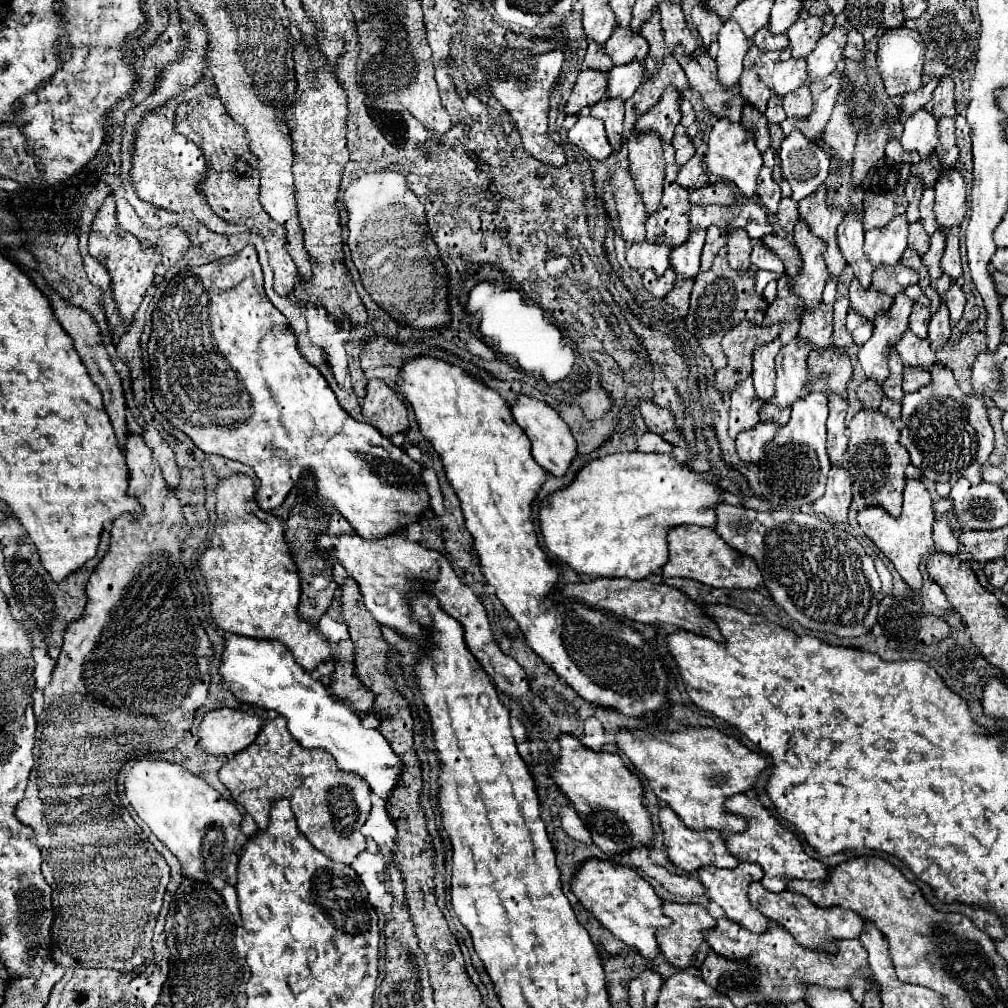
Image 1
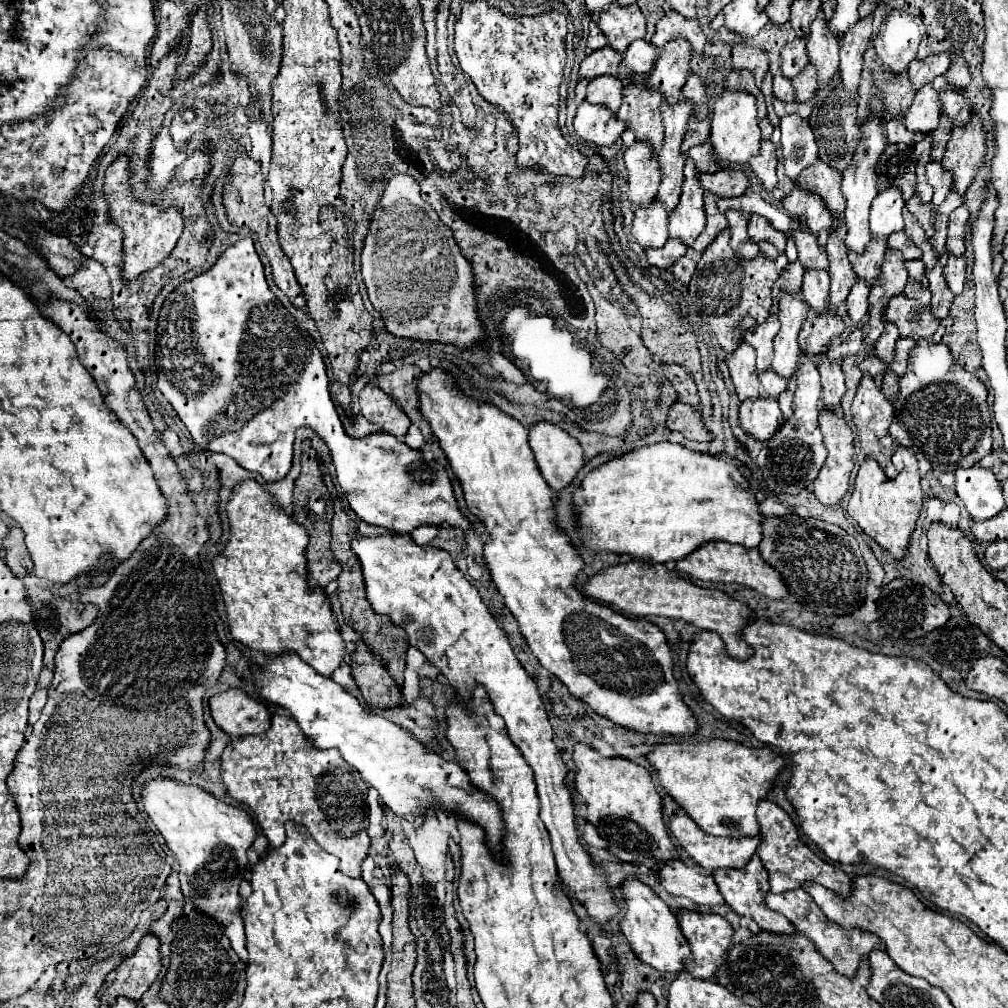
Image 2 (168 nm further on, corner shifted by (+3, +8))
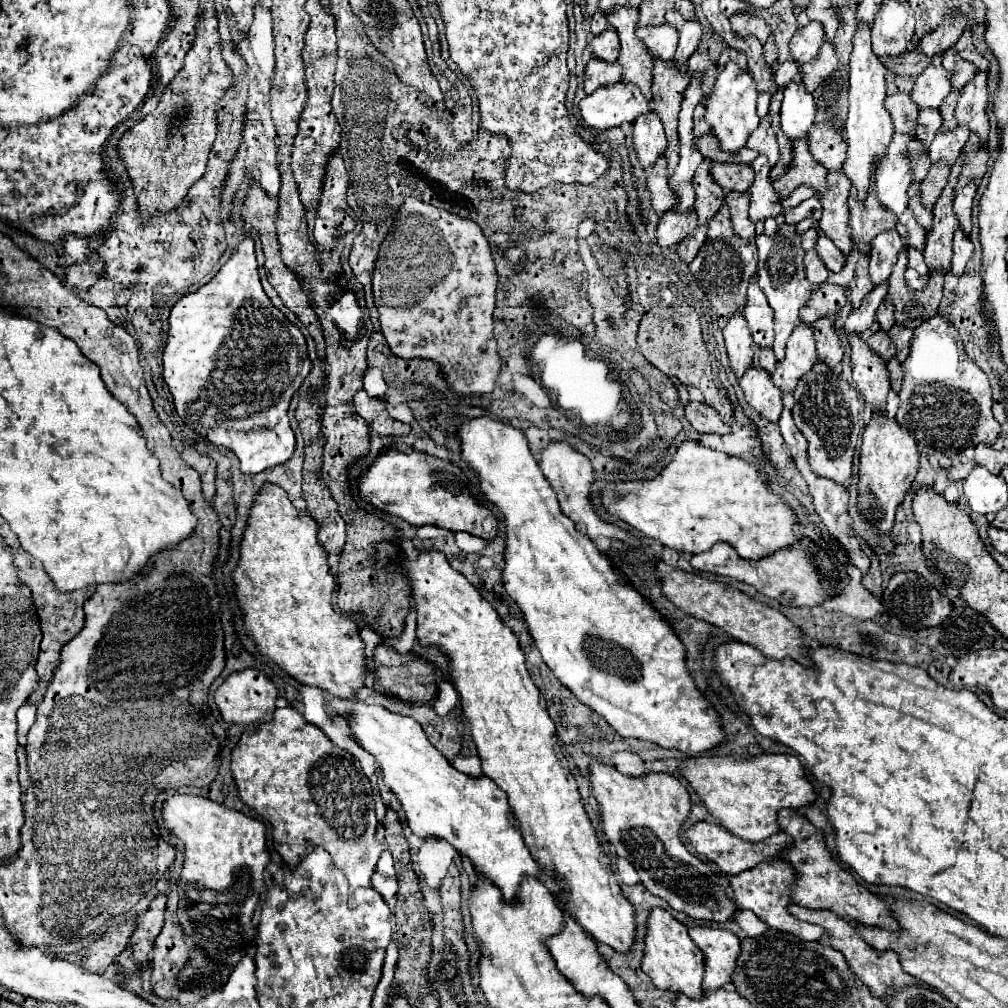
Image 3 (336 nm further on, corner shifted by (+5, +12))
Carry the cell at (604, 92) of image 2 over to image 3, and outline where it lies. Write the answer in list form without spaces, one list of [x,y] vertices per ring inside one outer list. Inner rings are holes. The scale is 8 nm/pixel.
[[[592,57],[586,65],[586,75],[584,75],[584,91],[590,95],[596,91],[600,85],[612,85],[620,81],[622,69],[618,63],[608,65],[606,61],[600,61],[598,57]]]

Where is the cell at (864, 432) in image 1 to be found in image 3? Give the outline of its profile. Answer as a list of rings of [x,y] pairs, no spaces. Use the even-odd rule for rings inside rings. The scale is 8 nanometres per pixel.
[[[850,333],[848,341],[852,347],[852,377],[856,389],[862,391],[868,405],[884,409],[882,405],[886,405],[886,393],[890,389],[886,361],[876,355],[860,335]]]

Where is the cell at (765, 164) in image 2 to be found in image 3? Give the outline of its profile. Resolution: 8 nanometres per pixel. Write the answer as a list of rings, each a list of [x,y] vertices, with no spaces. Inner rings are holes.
[[[766,115],[760,125],[756,127],[756,131],[752,131],[752,137],[748,139],[746,147],[750,149],[756,149],[758,153],[764,153],[770,161],[770,165],[774,165],[778,161],[778,143],[776,143],[776,135],[772,131],[772,125],[770,125],[772,117]]]

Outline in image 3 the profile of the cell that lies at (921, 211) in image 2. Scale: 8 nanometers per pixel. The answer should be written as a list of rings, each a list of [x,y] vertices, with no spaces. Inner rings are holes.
[[[932,165],[926,179],[920,183],[922,189],[922,203],[926,209],[932,209],[934,203],[938,201],[942,189],[948,183],[948,175],[950,175],[950,167],[948,165]]]

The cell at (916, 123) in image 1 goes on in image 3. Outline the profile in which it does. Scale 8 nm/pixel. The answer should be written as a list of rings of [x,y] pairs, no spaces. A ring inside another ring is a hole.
[[[940,63],[928,65],[916,77],[916,83],[914,83],[914,89],[912,89],[912,101],[920,109],[924,109],[924,107],[938,109],[940,103],[942,103],[942,99],[952,89],[950,79],[952,79],[952,71],[946,71]]]

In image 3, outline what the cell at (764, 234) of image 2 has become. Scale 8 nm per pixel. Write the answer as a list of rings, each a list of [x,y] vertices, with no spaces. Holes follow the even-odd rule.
[[[758,155],[752,161],[752,167],[756,171],[756,179],[750,187],[750,217],[752,221],[776,217],[780,213],[780,203],[776,203],[778,195],[772,187],[768,159],[764,155]]]

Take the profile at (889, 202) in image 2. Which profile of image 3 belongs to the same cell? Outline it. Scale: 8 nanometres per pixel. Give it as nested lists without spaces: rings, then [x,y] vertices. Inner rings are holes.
[[[894,133],[888,145],[884,161],[876,171],[876,193],[878,201],[894,215],[904,213],[908,207],[908,187],[914,181],[910,169],[908,143],[914,141],[914,133]]]

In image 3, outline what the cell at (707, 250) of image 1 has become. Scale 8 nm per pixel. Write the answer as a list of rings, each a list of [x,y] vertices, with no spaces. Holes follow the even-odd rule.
[[[704,159],[700,169],[696,169],[696,177],[694,177],[694,189],[696,189],[694,209],[698,213],[698,223],[700,225],[706,225],[718,213],[718,209],[724,201],[722,187],[712,181],[710,165],[712,165],[712,161]]]

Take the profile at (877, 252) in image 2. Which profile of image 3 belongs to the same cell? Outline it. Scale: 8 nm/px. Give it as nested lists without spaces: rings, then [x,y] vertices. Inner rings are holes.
[[[850,189],[848,197],[850,207],[850,229],[852,241],[856,241],[860,253],[866,253],[872,239],[886,231],[894,229],[898,217],[892,217],[888,209],[880,209],[880,201],[876,201],[876,191],[870,189],[866,201],[856,201],[856,189]]]

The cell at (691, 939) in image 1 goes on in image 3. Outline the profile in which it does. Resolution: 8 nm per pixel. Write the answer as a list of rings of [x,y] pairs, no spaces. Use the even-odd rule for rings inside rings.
[[[694,927],[690,937],[704,953],[704,989],[716,991],[730,985],[740,955],[740,939],[732,931],[716,927]]]

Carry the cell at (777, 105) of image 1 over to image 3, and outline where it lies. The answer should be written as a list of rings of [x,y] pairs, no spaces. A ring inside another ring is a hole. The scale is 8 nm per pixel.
[[[794,59],[784,61],[776,71],[776,85],[788,85],[790,81],[800,81],[802,77],[800,77],[800,69],[798,67],[800,65]]]

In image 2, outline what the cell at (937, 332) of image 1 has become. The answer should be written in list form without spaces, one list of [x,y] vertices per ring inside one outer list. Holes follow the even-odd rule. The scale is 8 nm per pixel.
[[[944,251],[940,257],[938,257],[938,263],[932,271],[926,271],[926,277],[930,281],[930,291],[932,291],[932,305],[930,305],[930,311],[934,311],[934,317],[936,319],[946,319],[946,313],[950,311],[950,305],[952,305],[952,293],[950,289],[946,287],[946,281],[942,277],[942,267],[946,265],[948,261],[948,253]]]

